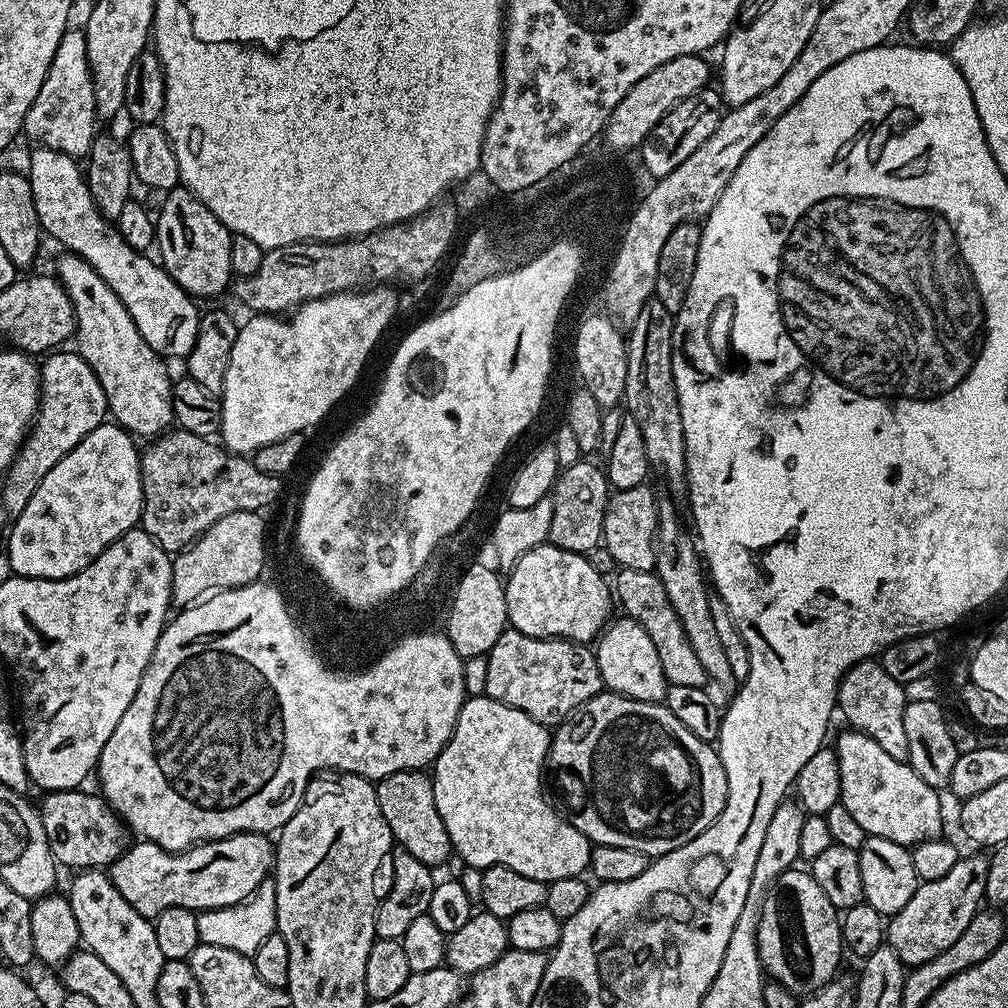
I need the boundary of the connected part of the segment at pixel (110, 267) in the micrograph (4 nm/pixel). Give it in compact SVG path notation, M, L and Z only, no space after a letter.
M43 146L33 147L32 157L28 160L26 175L30 182L30 190L34 194L34 210L38 210L38 222L45 233L48 232L71 255L81 256L90 267L118 294L118 298L126 306L130 318L134 318L134 326L138 326L138 334L162 358L179 356L185 358L194 348L198 336L198 326L202 315L201 309L196 309L197 301L189 296L183 288L174 282L174 278L151 255L135 252L126 246L126 238L116 229L113 221L106 219L94 206L94 198L88 189L85 173L75 159L58 150L50 150Z

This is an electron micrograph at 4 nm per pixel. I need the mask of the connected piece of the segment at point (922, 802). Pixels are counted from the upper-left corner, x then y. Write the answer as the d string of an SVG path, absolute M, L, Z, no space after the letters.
M847 730L834 743L840 771L840 803L869 836L890 838L905 846L934 840L944 828L944 812L940 809L941 793L932 788L898 758L890 758L874 738L855 730Z

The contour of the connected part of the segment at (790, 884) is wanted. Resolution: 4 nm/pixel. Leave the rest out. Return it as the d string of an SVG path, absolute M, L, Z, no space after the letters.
M796 871L784 872L768 887L760 906L756 941L763 971L803 998L826 987L837 975L842 941L838 910L822 894L822 886L814 882L811 871Z

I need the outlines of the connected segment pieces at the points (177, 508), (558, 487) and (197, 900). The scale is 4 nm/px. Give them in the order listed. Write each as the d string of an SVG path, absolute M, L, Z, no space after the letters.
M169 430L140 452L144 505L140 524L169 554L183 552L218 518L235 512L260 512L280 496L281 477L262 474L247 455L228 451L211 439Z
M581 458L569 468L561 468L556 477L556 485L552 488L552 501L554 502L554 519L550 521L550 534L547 543L558 546L562 550L570 550L586 554L590 550L601 547L604 538L604 515L610 495L610 485L607 471L596 464L591 464L591 459Z
M239 832L221 840L207 840L184 852L167 852L154 842L140 840L108 865L106 871L118 894L138 914L155 918L162 910L171 908L207 910L240 904L269 879L273 868L273 841L262 832Z

